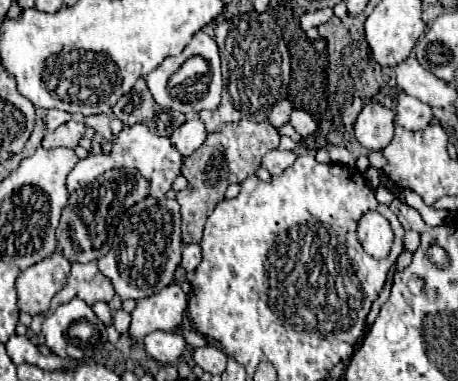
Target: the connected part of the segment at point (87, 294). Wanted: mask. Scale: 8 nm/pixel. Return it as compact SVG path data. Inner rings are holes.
M73 263L71 265L71 275L69 283L53 297L51 301L51 311L55 311L59 305L69 303L71 299L81 299L87 305L93 305L97 301L109 303L115 295L115 289L111 281L97 269L97 263Z

